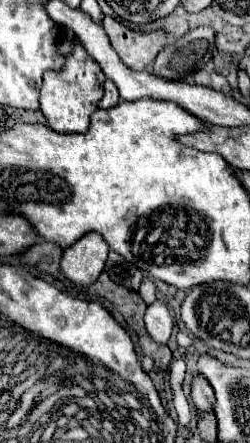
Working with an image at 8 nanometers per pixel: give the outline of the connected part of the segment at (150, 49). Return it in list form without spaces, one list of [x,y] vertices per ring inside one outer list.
[[[103,17],[103,29],[111,39],[111,45],[119,53],[121,61],[133,69],[143,71],[153,65],[159,49],[169,41],[163,33],[147,33],[133,31],[121,23],[117,23],[113,17]]]

